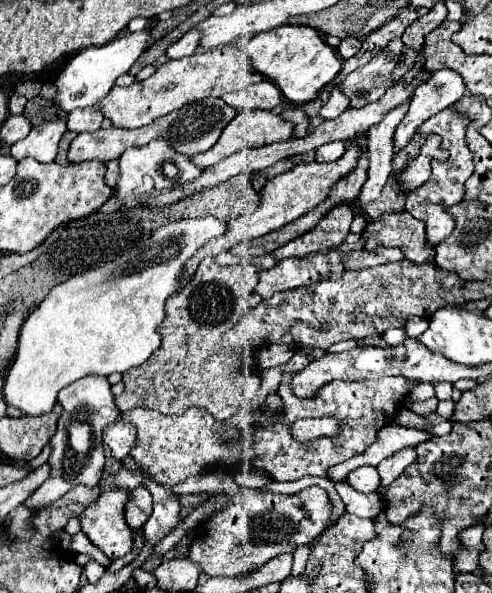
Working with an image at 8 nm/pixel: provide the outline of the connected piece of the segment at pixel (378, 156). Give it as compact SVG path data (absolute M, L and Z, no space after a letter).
M409 101L387 111L387 115L367 131L369 145L369 177L359 193L359 203L373 201L381 195L381 189L391 175L391 157L393 157L393 135L397 123L405 117Z

